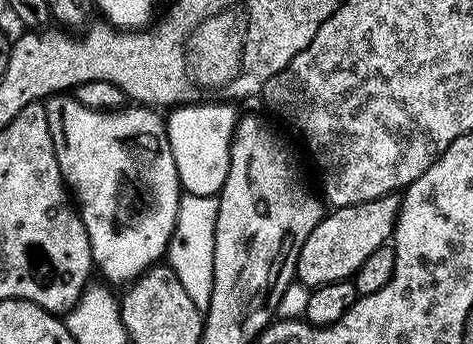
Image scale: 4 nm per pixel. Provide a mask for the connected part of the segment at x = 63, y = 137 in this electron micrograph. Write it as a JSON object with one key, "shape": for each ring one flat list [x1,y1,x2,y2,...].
{"shape":[[66,93,46,99,45,105,53,148,57,152,57,164,63,173,63,181,67,183,77,203,85,232,89,232,91,261,98,273,100,270,104,274,102,277,108,283,130,284,166,255,167,245,175,234,181,187,166,121,143,106,94,110]]}

